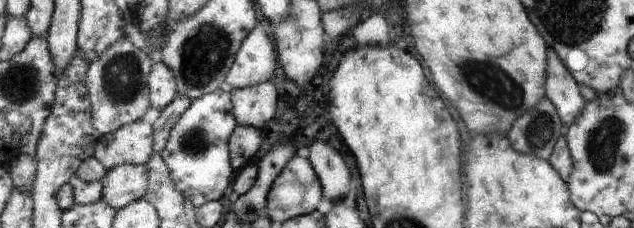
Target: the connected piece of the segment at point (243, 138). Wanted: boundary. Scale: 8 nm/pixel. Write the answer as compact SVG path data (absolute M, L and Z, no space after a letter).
M238 125L230 138L231 164L237 171L252 163L253 158L262 144L258 128Z

